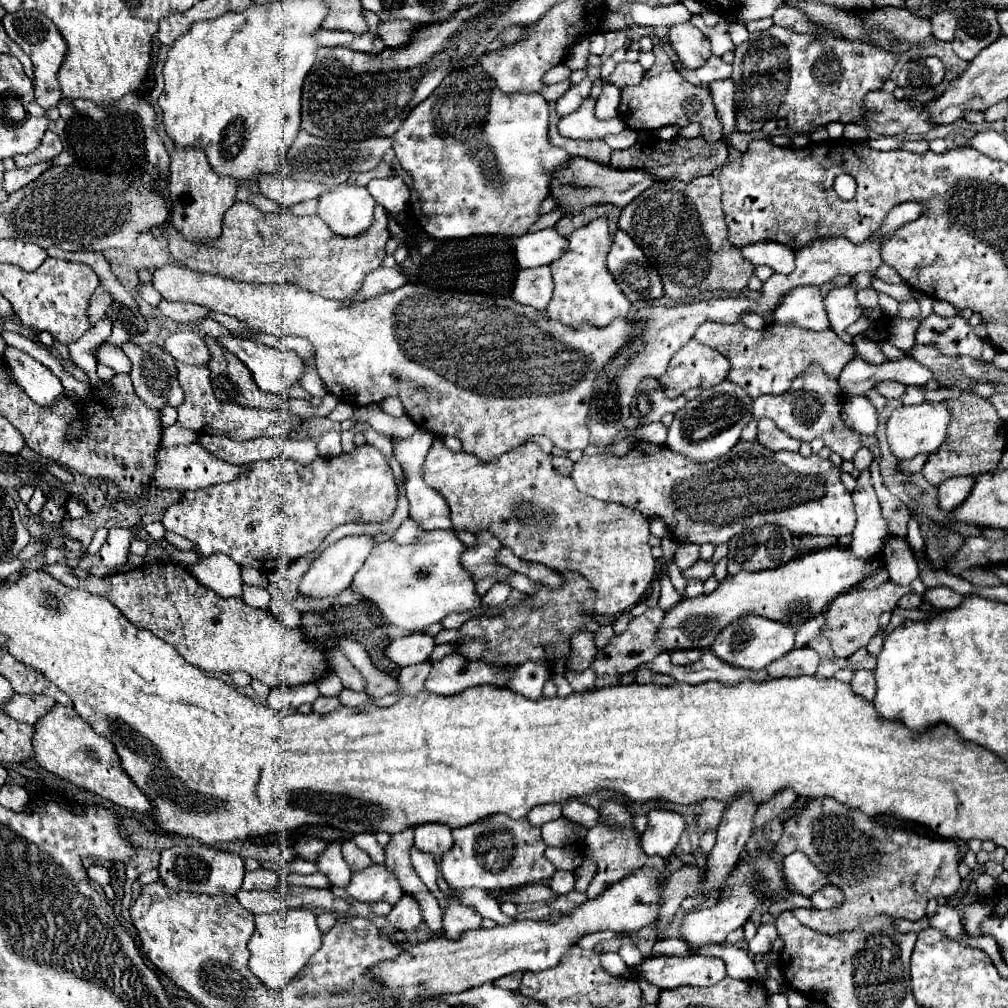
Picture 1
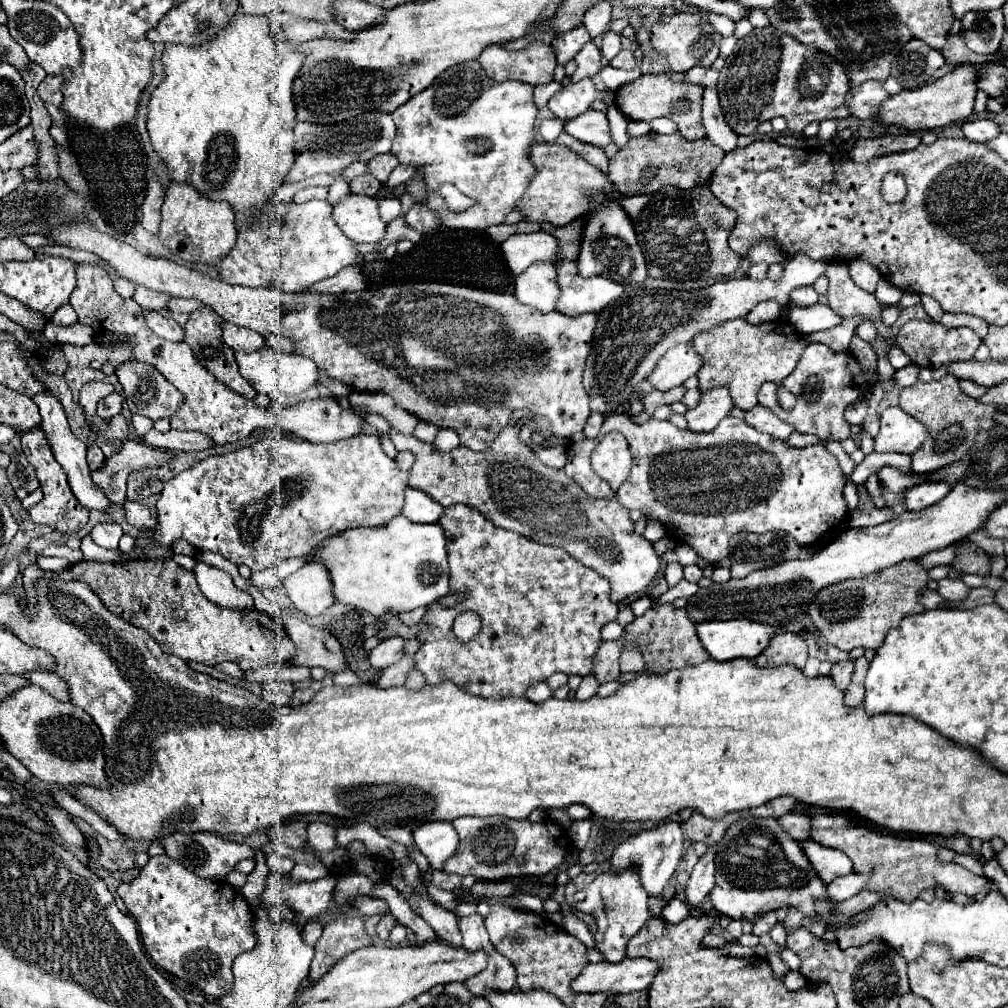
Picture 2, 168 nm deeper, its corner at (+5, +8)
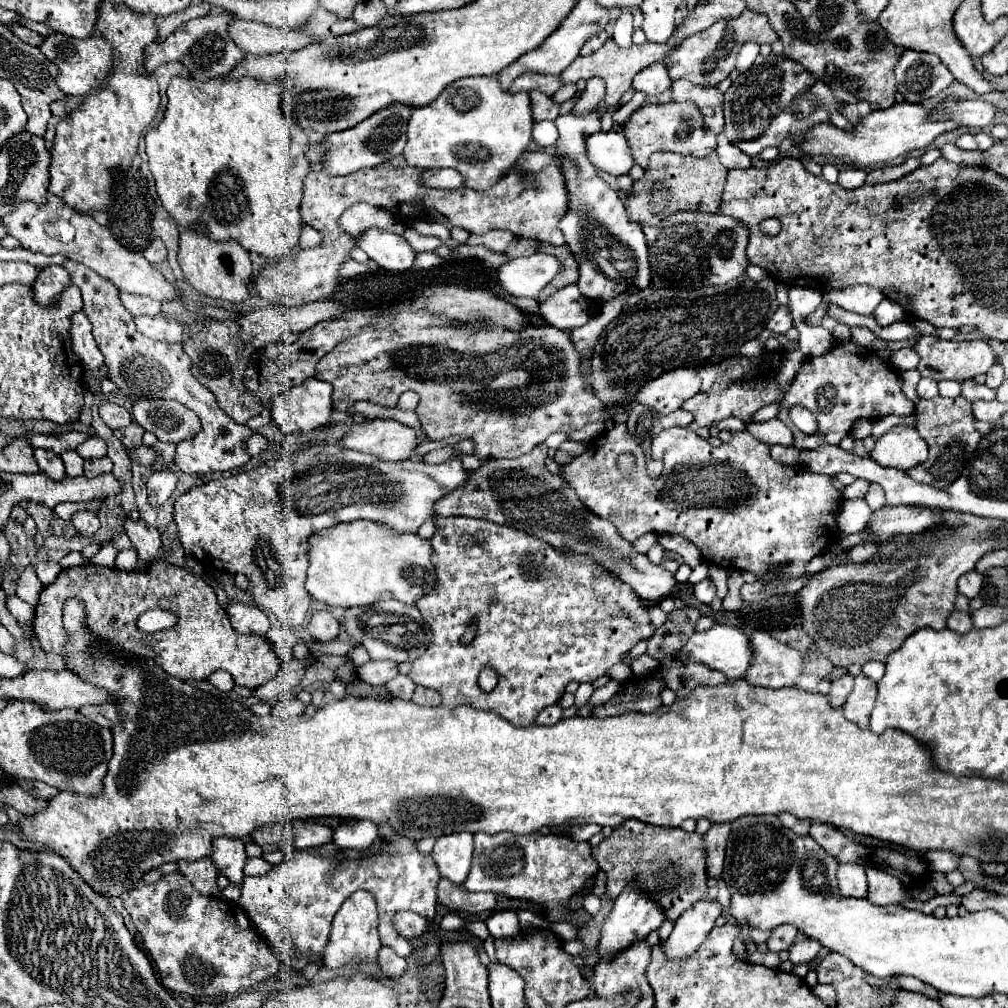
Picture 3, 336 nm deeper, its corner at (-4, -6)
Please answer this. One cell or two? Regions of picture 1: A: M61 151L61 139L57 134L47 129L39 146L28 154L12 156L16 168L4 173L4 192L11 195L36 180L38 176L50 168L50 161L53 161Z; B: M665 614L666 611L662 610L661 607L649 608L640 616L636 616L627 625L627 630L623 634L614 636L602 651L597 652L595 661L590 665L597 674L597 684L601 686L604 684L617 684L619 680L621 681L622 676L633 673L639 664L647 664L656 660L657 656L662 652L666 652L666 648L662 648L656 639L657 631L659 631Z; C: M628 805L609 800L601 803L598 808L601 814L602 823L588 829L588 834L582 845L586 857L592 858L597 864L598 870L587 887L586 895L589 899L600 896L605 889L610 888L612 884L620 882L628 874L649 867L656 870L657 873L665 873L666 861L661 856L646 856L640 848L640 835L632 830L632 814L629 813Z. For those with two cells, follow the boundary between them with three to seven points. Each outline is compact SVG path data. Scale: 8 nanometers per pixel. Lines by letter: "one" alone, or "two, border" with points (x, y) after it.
A: two, border (49, 163), (45, 161), (28, 167), (16, 168)
B: one
C: one

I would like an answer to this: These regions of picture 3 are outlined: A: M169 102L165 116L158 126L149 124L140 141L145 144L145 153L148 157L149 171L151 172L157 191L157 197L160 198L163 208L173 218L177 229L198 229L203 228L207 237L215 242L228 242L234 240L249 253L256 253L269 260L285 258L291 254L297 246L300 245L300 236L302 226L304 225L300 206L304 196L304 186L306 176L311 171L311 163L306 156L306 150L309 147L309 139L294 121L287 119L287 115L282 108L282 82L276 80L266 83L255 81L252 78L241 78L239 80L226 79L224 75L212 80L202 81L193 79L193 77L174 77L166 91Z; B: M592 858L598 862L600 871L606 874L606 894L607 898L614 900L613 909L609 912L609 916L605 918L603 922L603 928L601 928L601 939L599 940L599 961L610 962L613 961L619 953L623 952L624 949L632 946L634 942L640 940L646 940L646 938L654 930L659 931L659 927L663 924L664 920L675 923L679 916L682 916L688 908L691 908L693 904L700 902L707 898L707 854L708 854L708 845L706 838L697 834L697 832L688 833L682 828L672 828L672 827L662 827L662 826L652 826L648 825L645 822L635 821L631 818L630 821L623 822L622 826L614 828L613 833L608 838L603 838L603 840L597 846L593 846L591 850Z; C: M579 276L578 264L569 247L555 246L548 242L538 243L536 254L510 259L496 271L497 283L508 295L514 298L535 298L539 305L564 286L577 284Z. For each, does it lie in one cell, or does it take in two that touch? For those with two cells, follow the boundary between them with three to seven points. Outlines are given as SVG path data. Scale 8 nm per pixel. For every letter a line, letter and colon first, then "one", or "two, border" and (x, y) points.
A: one
B: two, border (615, 900), (618, 894), (629, 883), (632, 883), (658, 904), (666, 919)
C: two, border (538, 251), (551, 254), (558, 261), (560, 270), (537, 294), (537, 298)

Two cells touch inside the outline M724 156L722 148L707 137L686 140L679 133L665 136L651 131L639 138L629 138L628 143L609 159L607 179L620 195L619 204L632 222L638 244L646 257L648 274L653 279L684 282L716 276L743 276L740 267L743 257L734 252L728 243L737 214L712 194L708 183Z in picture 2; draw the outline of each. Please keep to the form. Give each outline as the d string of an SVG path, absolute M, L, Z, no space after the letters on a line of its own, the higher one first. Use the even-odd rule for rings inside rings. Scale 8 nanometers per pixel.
M651 131L639 138L629 138L628 143L618 149L616 155L609 159L607 179L620 196L651 194L667 184L688 190L696 184L707 183L724 156L722 148L707 137L686 140L679 133L665 136Z
M708 182L688 190L667 184L651 194L620 196L618 201L632 222L646 257L648 274L653 279L684 282L716 276L743 276L740 267L743 257L728 243L737 214L712 194Z

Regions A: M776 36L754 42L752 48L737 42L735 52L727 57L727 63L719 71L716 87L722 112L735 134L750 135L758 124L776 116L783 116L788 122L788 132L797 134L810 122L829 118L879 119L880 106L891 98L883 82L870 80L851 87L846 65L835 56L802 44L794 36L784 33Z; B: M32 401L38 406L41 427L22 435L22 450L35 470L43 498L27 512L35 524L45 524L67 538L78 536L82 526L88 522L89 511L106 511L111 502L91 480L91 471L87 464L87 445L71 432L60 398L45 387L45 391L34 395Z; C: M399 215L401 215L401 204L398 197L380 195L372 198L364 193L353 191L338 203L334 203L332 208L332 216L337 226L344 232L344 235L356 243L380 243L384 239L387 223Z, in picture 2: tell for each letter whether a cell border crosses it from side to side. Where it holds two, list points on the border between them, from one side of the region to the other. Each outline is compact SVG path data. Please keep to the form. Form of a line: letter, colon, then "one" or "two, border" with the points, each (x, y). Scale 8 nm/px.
A: two, border (851, 87), (844, 97), (851, 115)
B: two, border (40, 427), (47, 438), (51, 454), (66, 474), (67, 484), (71, 493), (89, 510)
C: two, border (377, 198), (378, 215), (386, 223)

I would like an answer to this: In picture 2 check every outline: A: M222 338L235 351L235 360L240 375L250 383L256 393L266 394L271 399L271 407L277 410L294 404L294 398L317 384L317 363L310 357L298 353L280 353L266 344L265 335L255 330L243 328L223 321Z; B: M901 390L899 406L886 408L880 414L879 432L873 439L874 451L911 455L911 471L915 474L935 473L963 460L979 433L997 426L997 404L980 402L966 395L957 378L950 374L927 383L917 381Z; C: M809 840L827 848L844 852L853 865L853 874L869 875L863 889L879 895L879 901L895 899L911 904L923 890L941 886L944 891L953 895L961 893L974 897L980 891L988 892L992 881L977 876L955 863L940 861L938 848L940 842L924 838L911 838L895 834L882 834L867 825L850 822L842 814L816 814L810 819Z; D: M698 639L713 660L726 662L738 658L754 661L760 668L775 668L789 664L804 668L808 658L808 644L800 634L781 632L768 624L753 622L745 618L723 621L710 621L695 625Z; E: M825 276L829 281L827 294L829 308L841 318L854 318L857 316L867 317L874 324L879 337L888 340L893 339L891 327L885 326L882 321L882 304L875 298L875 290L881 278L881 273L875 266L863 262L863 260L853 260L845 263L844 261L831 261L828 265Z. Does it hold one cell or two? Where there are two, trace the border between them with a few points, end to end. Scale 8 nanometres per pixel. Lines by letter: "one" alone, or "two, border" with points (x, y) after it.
A: two, border (267, 345), (251, 351), (243, 349), (235, 351)
B: two, border (899, 407), (918, 419), (926, 429), (924, 441), (911, 455)
C: one
D: two, border (778, 630), (767, 646), (752, 660)
E: two, border (847, 263), (846, 267), (850, 278), (858, 286), (873, 293)

